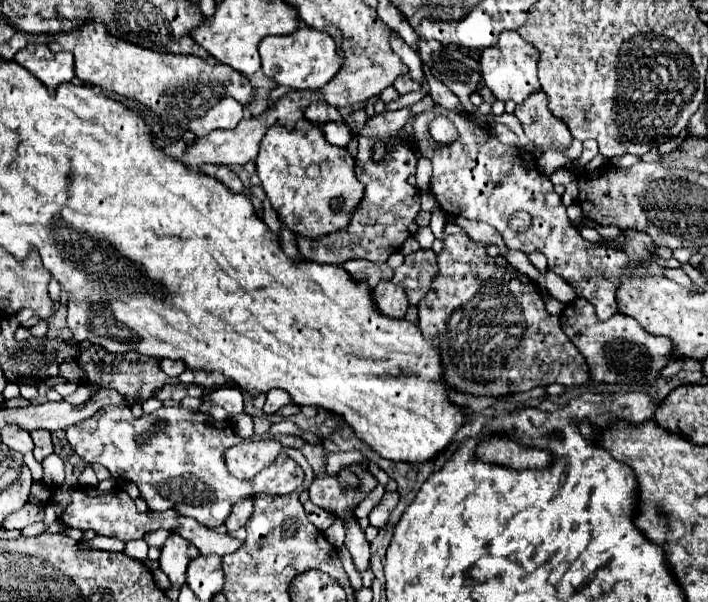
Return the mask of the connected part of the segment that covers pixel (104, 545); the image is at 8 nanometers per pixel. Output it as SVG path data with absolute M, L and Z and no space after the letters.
M94 537L92 541L84 541L82 543L84 549L104 549L104 551L122 551L124 549L124 543L122 541L116 541L116 539L110 539L110 537Z

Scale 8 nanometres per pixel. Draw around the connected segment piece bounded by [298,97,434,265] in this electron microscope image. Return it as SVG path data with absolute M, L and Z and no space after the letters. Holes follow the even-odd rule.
M424 97L422 101L410 107L374 115L366 123L366 127L360 131L358 155L356 155L356 177L364 185L360 207L352 215L348 227L336 235L322 237L316 241L300 237L298 249L310 249L310 257L306 259L314 263L336 263L336 265L342 265L350 259L368 259L372 263L386 263L390 253L398 251L400 245L418 231L414 217L420 211L420 192L416 187L408 185L408 177L414 175L416 171L416 155L412 155L412 149L408 147L408 143L400 139L400 131L412 115L432 107L434 107L434 101L430 97ZM376 141L384 143L386 155L382 161L372 159Z

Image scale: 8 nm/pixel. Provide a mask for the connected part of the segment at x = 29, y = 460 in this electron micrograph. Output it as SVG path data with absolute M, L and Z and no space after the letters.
M32 452L24 454L24 462L29 467L33 479L35 481L42 481L44 474L42 465L36 461Z

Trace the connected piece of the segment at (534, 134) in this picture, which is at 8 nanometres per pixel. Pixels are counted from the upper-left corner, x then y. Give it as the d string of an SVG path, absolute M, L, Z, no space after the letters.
M542 91L532 93L524 103L516 105L514 115L520 119L526 137L536 147L546 147L550 139L558 139L560 143L570 143L572 139L568 125L548 109L548 95Z

